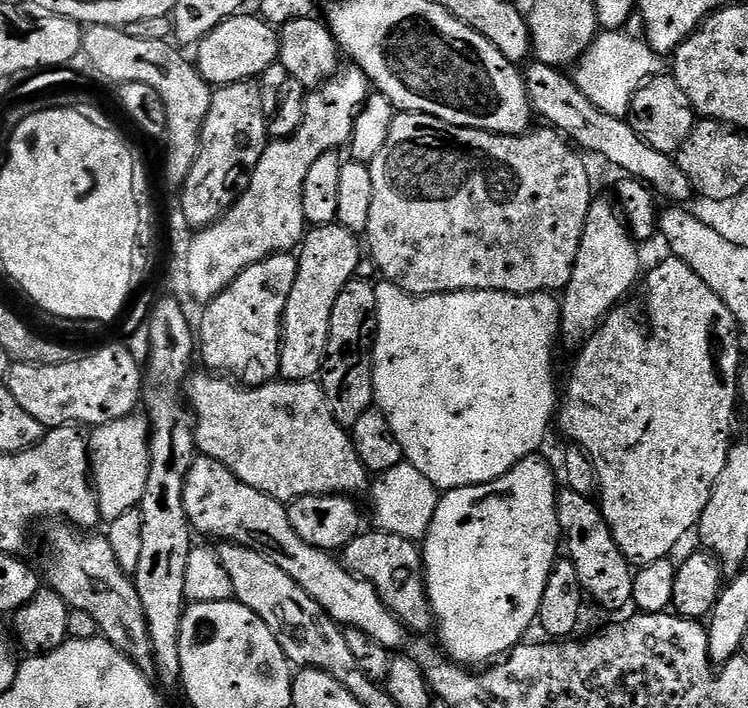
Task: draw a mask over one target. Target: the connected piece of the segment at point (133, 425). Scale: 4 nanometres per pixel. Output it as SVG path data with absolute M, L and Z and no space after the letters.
M133 414L95 425L91 432L87 437L90 480L96 489L101 521L110 522L122 518L132 508L139 508L142 494L146 494L146 478L150 474L148 418L144 414Z

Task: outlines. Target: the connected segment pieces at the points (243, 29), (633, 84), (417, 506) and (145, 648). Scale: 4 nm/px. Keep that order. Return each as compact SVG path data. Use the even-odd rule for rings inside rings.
M237 14L222 22L195 49L194 63L204 79L213 86L237 84L243 80L255 81L267 68L279 61L280 33L259 15Z
M604 30L585 50L575 65L576 85L606 114L621 118L629 115L634 94L653 76L661 71L661 57L643 39L635 40L624 30Z
M407 462L394 466L375 477L371 492L375 527L379 531L398 534L398 538L423 541L430 530L430 522L434 522L434 510L438 510L441 493L432 485L430 478L422 474L422 470Z
M71 522L53 524L56 525L49 530L48 540L56 553L48 564L47 587L57 592L69 609L86 610L86 614L94 614L94 622L98 622L103 639L131 658L145 674L155 673L150 626L146 620L146 610L138 598L136 581L122 570L107 535L77 528Z

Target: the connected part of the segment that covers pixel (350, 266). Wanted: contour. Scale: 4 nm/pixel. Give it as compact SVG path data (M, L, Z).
M339 222L315 225L298 248L298 278L284 311L284 327L280 342L280 376L286 380L316 380L323 373L328 358L330 314L338 294L357 275L360 268L362 240Z

